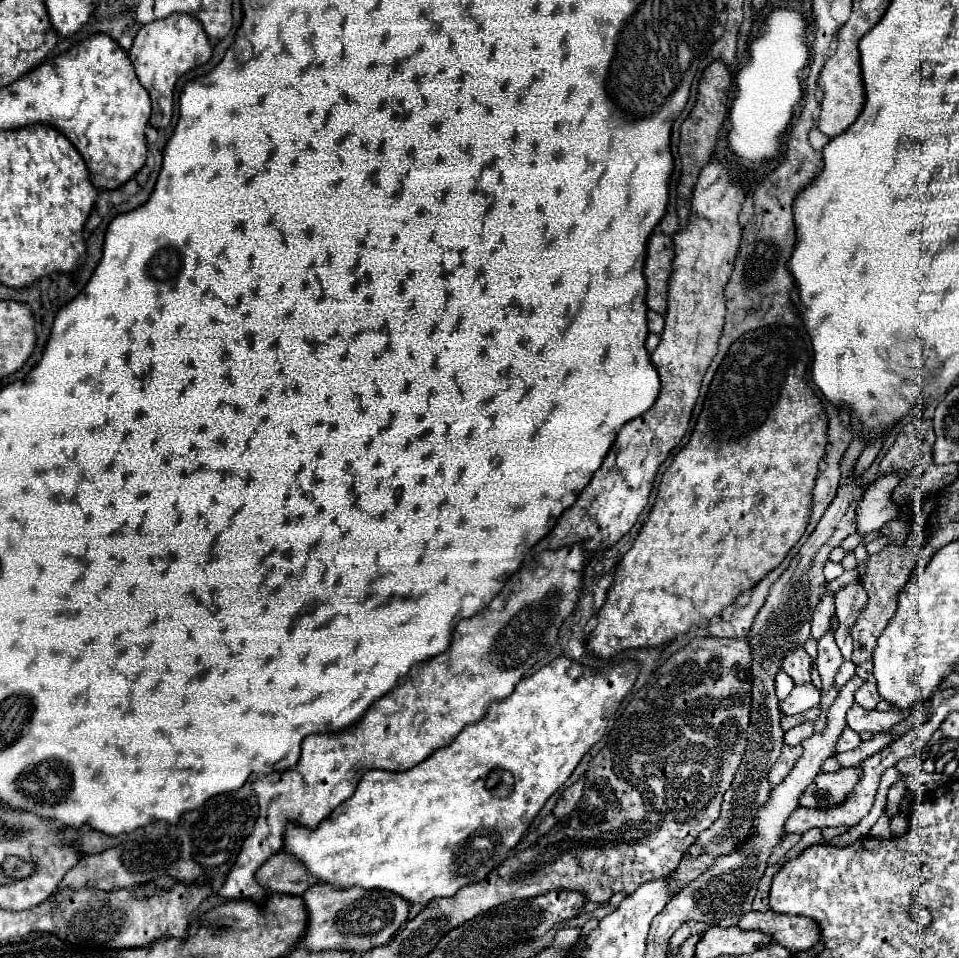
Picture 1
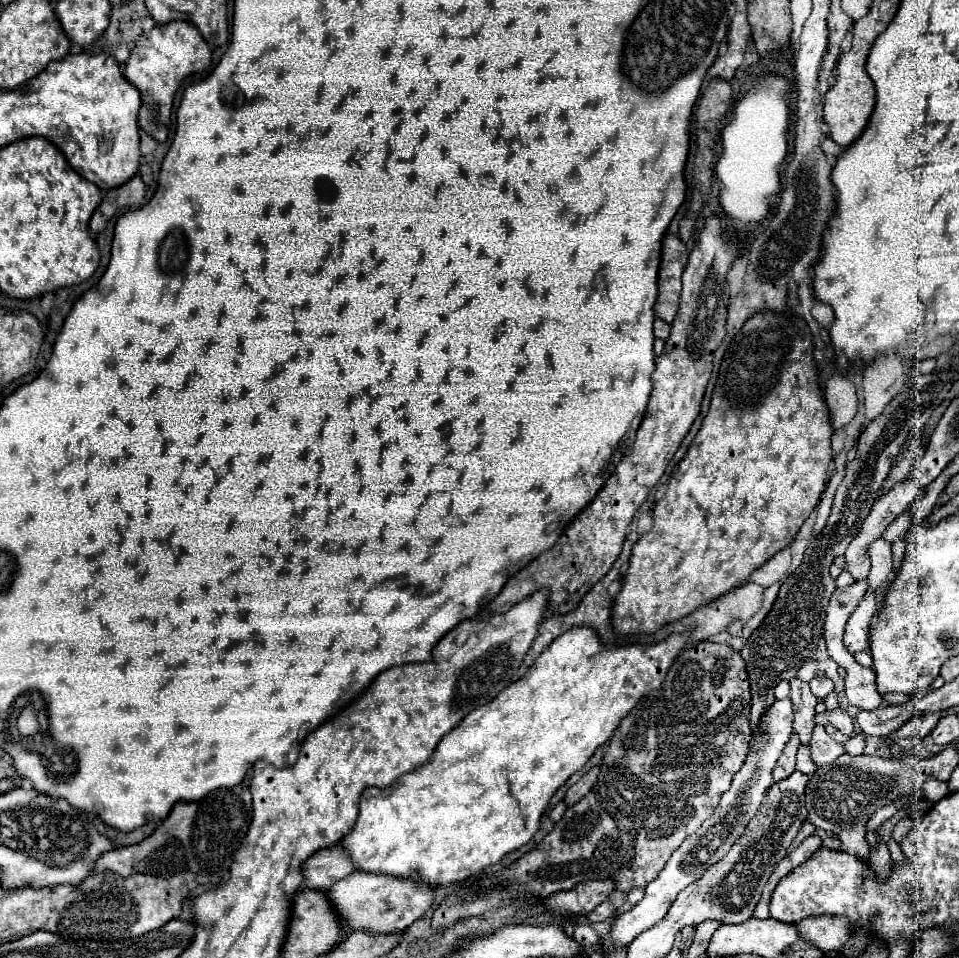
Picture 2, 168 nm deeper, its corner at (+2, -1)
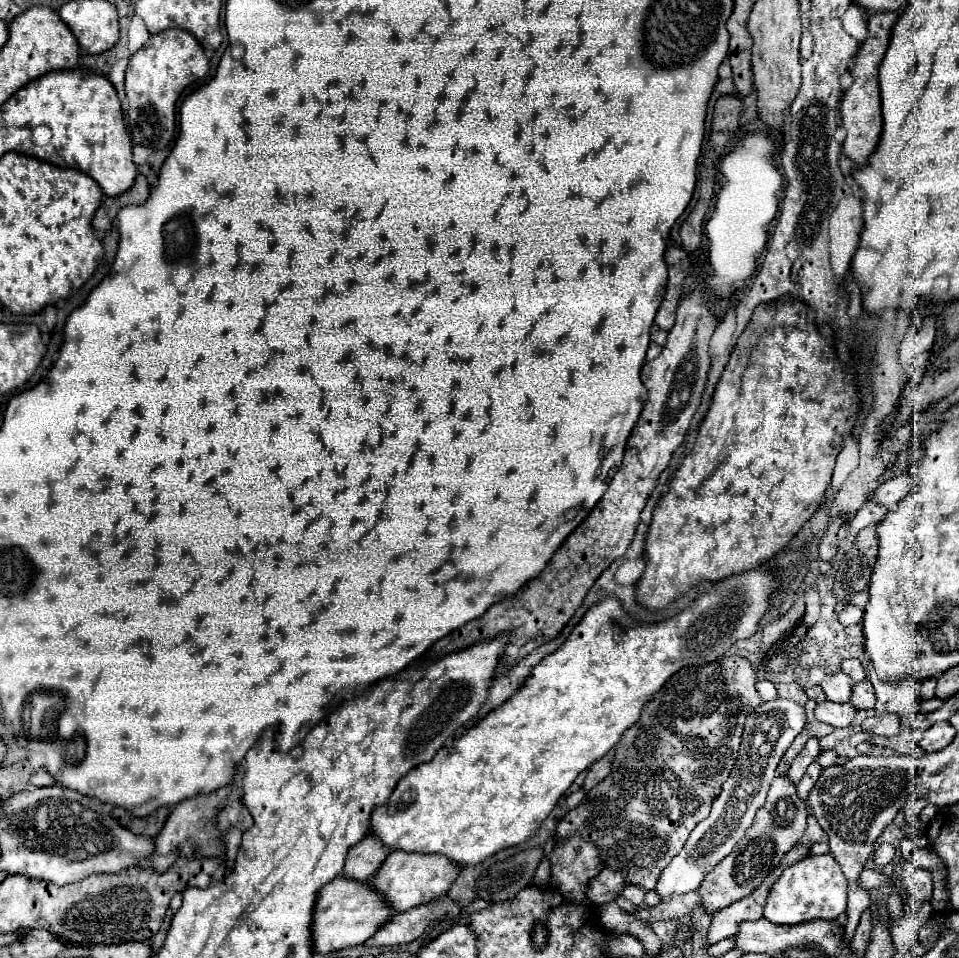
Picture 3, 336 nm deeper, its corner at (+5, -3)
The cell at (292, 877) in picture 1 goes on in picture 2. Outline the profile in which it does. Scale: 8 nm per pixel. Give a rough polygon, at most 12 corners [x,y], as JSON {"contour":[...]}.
{"contour":[[336,845],[312,855],[304,865],[304,883],[328,891],[348,877],[352,861]]}

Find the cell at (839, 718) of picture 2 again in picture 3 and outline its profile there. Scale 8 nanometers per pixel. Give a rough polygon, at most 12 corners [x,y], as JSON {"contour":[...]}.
{"contour":[[825,701],[815,719],[831,727],[849,727],[855,717],[851,703]]}

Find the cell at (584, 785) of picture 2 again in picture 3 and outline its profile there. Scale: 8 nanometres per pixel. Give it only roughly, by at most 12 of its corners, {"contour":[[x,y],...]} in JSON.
{"contour":[[609,751],[589,767],[583,791],[609,775],[615,751]]}

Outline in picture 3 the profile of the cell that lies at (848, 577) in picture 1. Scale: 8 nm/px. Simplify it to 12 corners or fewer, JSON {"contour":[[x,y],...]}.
{"contour":[[867,679],[851,687],[849,703],[857,709],[875,707],[875,689]]}

